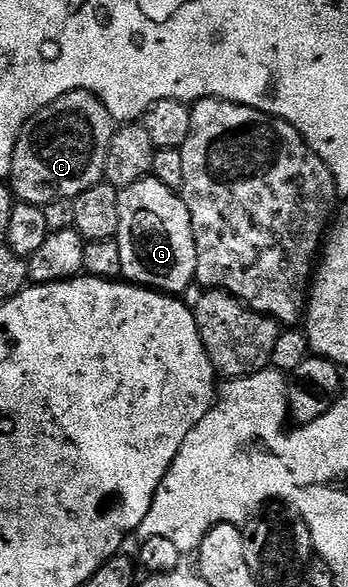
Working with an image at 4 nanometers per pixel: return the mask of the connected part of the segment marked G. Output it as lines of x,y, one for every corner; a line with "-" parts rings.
151,175
145,177
140,183
132,183
132,187
121,190
119,192
119,229
116,236
118,246
120,247
120,263
122,264
122,277
127,282
143,286
147,289
157,289
158,292
167,295
182,295
182,292
191,284
192,286
196,281
196,239
194,238
194,232
192,231
192,219
188,215
188,207
183,203
181,196
177,192
174,193
165,185
162,181
157,181
157,176

